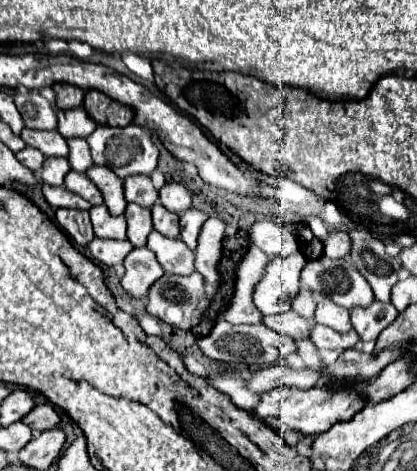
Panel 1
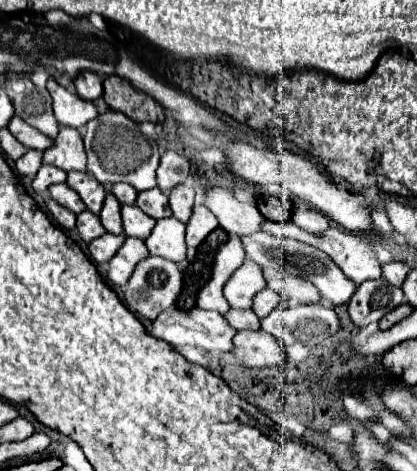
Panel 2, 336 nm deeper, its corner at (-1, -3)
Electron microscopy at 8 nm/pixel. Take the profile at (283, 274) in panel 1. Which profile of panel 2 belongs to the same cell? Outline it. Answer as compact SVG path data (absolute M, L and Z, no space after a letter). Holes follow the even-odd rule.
M246 259L224 285L224 297L232 309L250 309L254 295L264 287L262 269L252 259Z

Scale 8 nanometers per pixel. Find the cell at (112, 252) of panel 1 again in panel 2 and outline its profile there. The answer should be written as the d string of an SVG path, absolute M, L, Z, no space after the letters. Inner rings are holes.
M104 233L102 237L94 239L90 243L90 257L96 261L96 263L106 263L110 261L112 255L116 255L116 251L122 247L124 243L124 235L112 235L112 233Z

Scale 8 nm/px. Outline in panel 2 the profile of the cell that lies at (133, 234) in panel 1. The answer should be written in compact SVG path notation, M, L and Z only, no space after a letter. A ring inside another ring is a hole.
M122 205L122 223L124 223L124 233L146 239L152 233L152 227L156 221L148 215L144 215L136 205Z

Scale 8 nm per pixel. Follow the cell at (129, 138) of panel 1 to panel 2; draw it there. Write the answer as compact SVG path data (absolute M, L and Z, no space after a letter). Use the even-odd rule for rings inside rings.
M120 111L100 113L88 121L84 131L84 147L88 153L88 171L106 187L124 181L138 191L156 187L156 167L160 161L158 145L140 131L140 125Z

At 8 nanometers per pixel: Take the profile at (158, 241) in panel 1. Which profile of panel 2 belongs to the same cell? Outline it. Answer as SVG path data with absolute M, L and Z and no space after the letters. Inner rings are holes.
M176 217L158 219L150 237L146 239L146 247L150 255L160 255L176 263L186 259L187 246L185 242L186 226Z

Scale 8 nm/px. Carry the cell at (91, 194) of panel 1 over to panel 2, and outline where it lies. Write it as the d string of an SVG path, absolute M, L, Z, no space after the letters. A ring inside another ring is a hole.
M70 171L66 183L80 195L80 199L86 203L88 211L92 211L94 215L100 213L104 197L106 197L106 187L102 183L98 183L86 171Z

